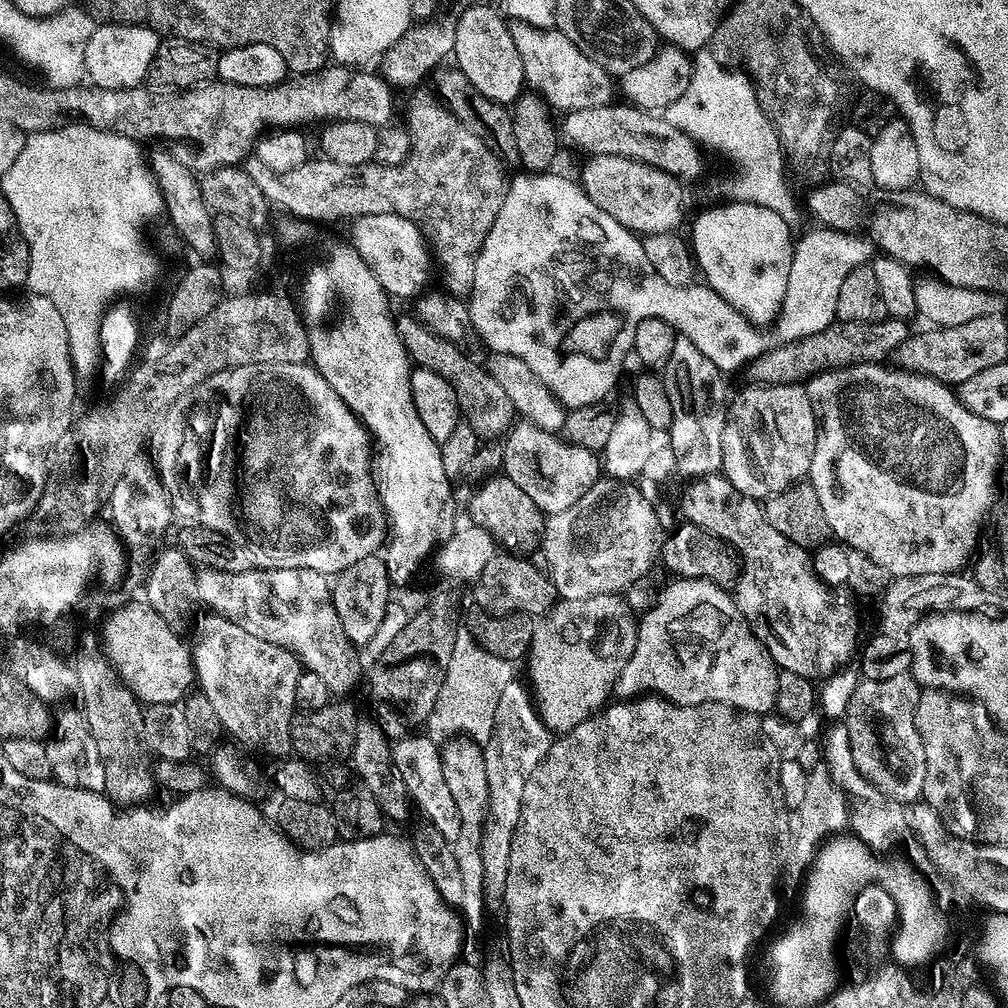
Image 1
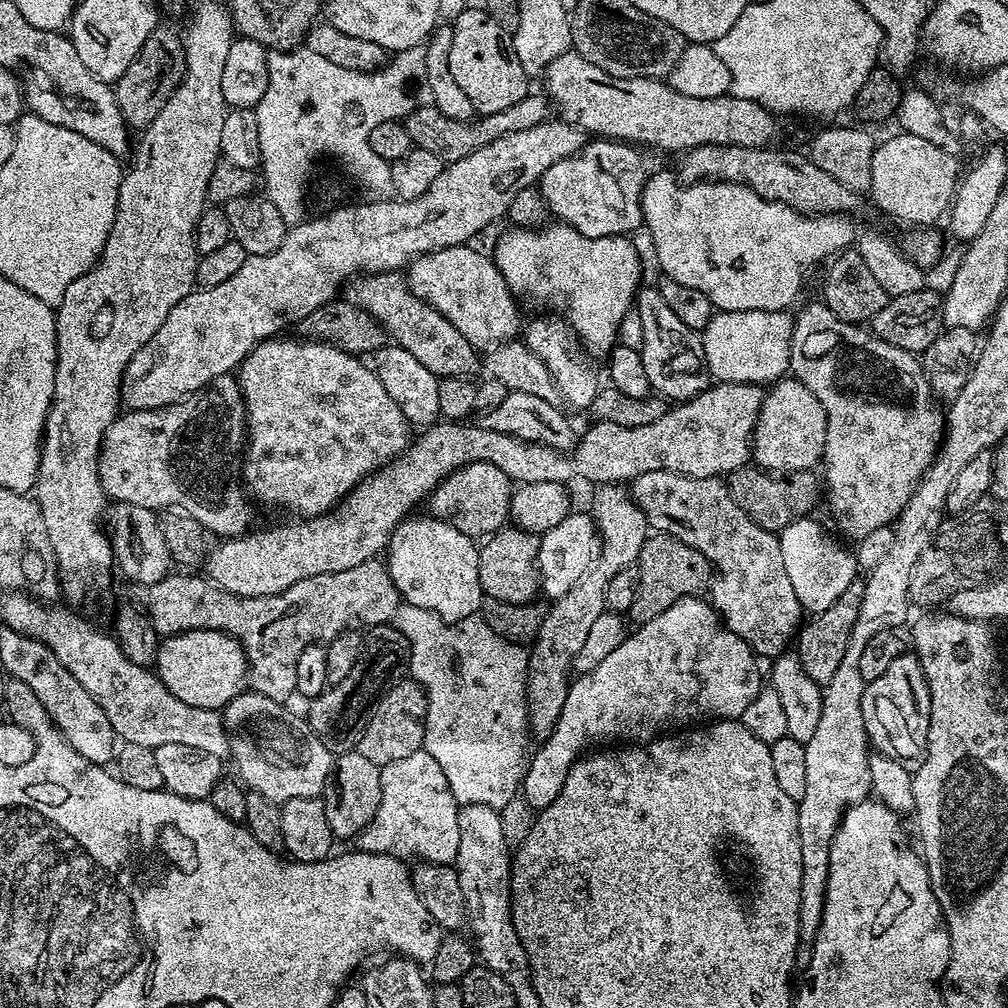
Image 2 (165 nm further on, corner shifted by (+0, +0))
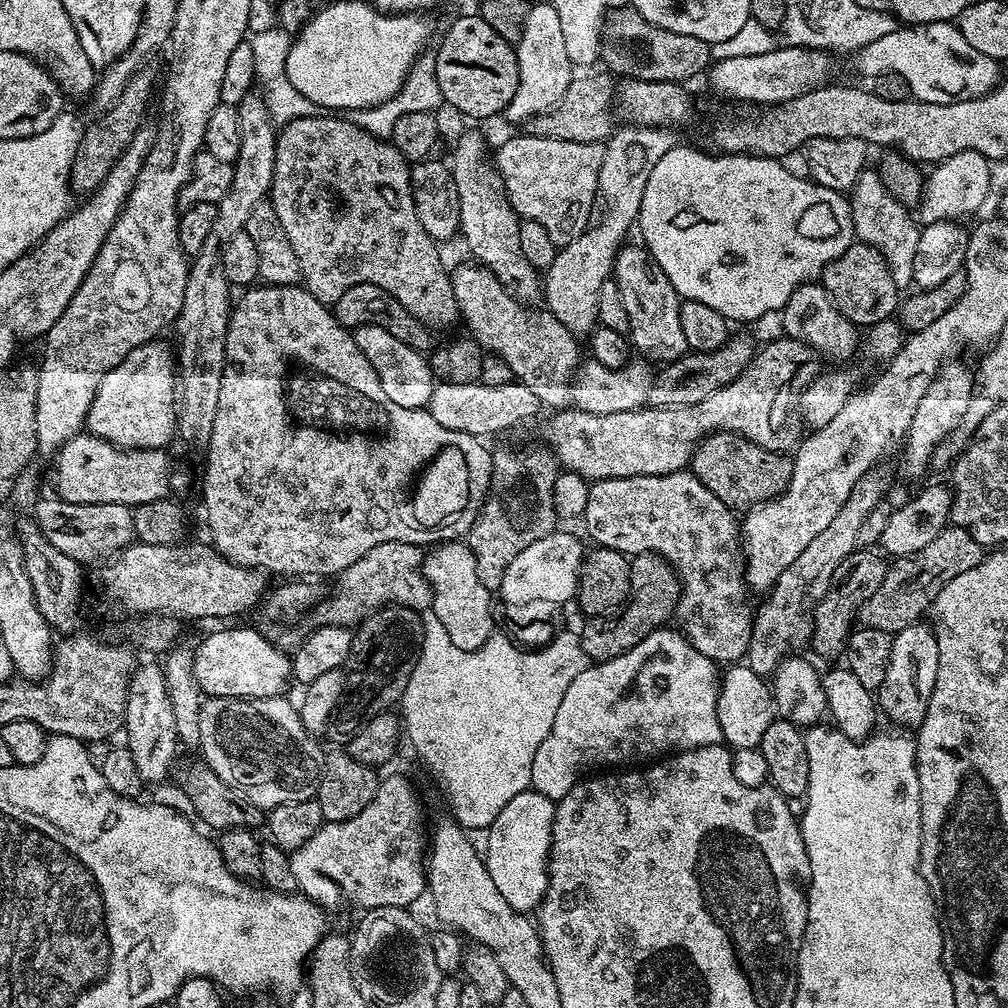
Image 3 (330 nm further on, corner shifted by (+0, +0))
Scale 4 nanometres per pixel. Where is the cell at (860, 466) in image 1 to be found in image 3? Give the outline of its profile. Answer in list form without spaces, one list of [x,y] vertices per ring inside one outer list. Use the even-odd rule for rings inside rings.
[[[813,282],[804,284],[786,302],[786,306],[779,313],[778,319],[784,327],[783,335],[789,340],[802,342],[806,347],[811,348],[817,357],[824,360],[833,360],[833,365],[840,366],[852,355],[858,352],[858,336],[856,340],[857,325],[854,325],[845,318],[834,306],[829,298],[828,291],[823,283]],[[846,360],[846,361],[843,361]]]

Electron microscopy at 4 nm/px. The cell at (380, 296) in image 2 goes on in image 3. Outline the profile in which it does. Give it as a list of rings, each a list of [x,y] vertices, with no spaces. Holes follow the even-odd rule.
[[[341,115],[303,116],[283,125],[276,133],[276,157],[274,158],[270,199],[274,206],[274,214],[278,214],[278,222],[282,222],[282,230],[286,230],[286,238],[290,238],[290,246],[298,258],[303,287],[308,289],[311,296],[318,298],[318,302],[322,302],[326,306],[333,306],[350,287],[358,286],[359,283],[373,283],[380,286],[382,290],[386,290],[387,294],[393,295],[414,318],[427,325],[429,329],[450,327],[455,320],[458,320],[452,278],[450,272],[442,268],[437,241],[432,240],[430,234],[426,234],[426,230],[418,218],[418,210],[414,206],[412,197],[412,170],[409,161],[405,160],[403,154],[387,139],[371,136],[369,132],[353,123],[350,118],[342,120],[338,116]]]

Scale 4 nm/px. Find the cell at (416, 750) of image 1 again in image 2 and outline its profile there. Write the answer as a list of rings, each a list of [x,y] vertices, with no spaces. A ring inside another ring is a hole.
[[[423,750],[398,758],[398,762],[383,765],[380,770],[382,778],[382,802],[378,802],[378,812],[360,832],[358,848],[362,852],[384,852],[388,856],[409,858],[416,855],[429,864],[452,864],[458,854],[458,816],[461,805],[451,792],[443,769]]]

